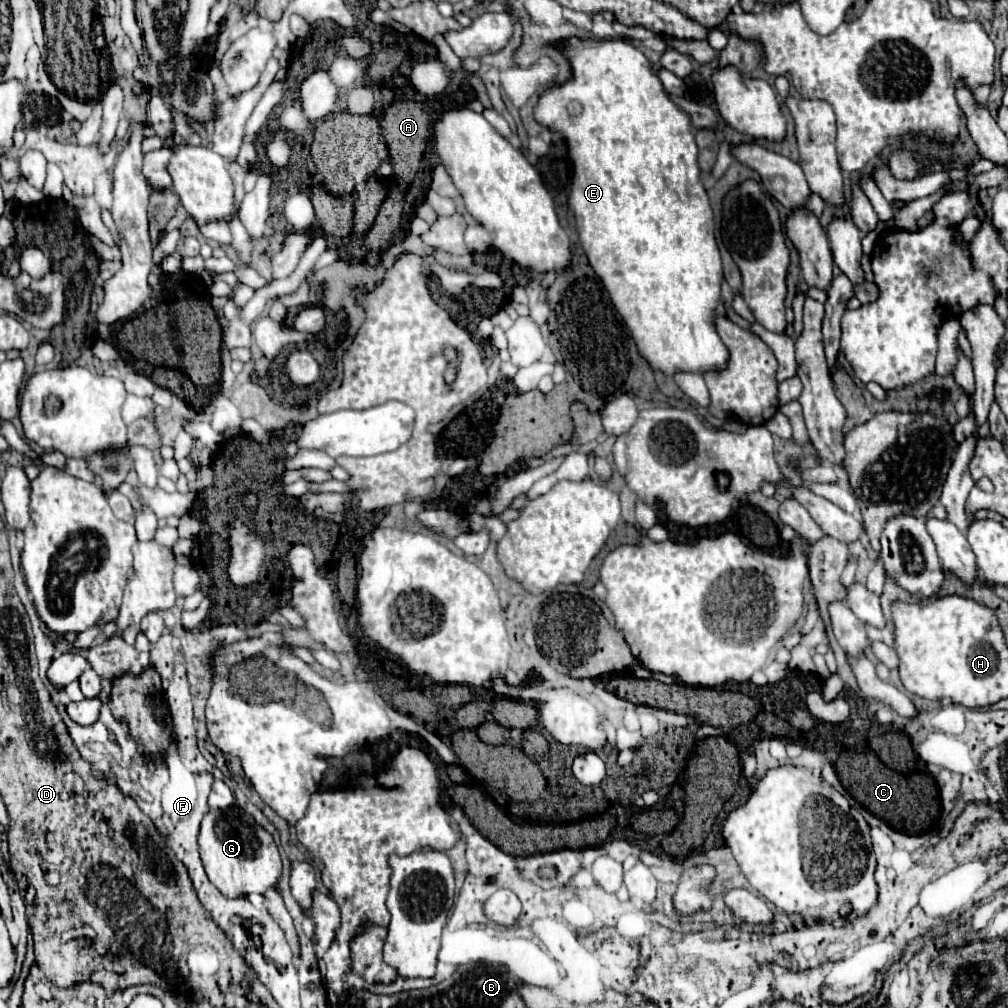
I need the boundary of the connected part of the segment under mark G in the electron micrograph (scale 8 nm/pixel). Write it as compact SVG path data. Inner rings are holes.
M231 807L231 817L227 817L225 811L209 811L205 815L201 823L201 833L199 833L199 851L201 851L201 861L205 865L209 881L229 899L245 897L249 893L265 895L269 889L275 889L281 879L283 865L281 865L281 857L273 837L241 807Z

